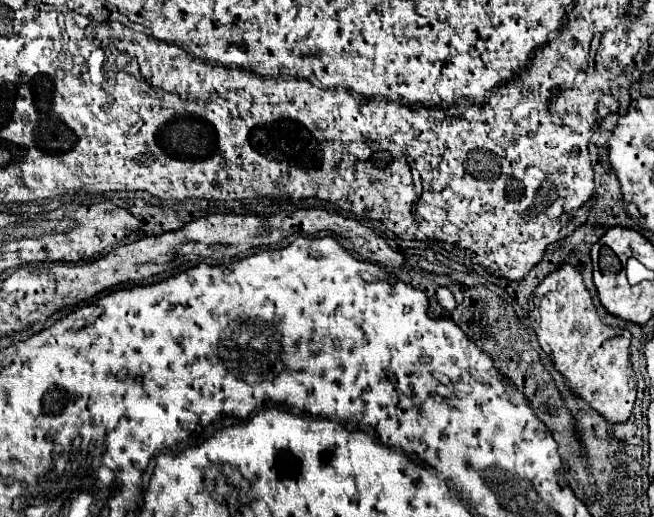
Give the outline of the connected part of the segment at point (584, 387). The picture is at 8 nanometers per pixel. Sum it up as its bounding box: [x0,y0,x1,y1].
[534,265,636,423]

